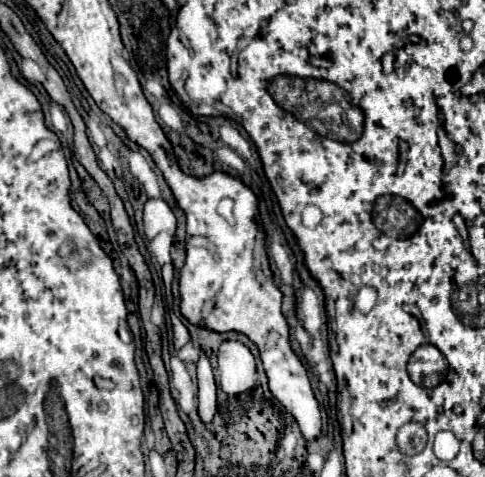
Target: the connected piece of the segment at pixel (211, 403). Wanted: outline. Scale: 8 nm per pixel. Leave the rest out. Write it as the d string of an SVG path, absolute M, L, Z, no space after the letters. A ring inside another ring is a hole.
M200 352L196 371L197 380L199 381L197 412L203 422L211 422L213 414L217 412L217 386L215 386L211 364L202 352Z

